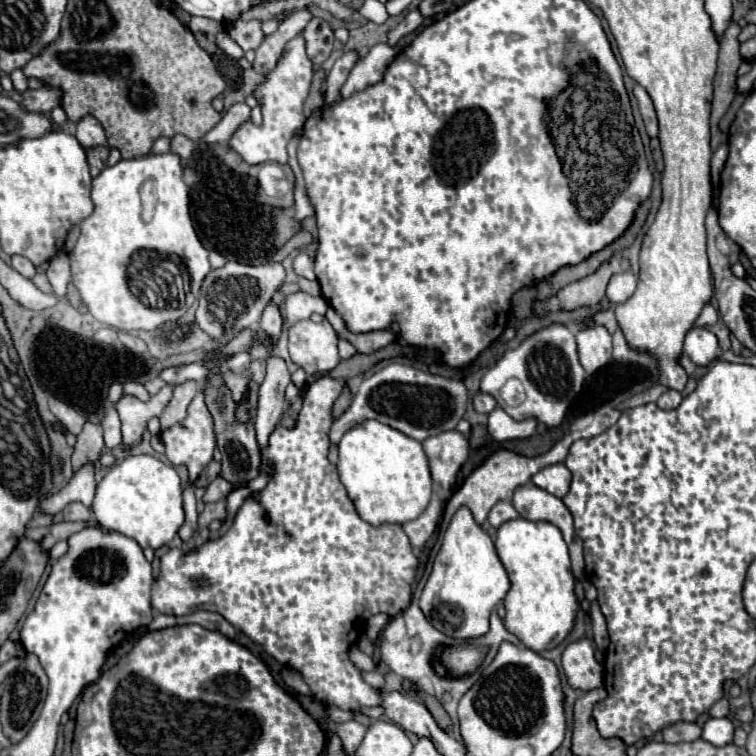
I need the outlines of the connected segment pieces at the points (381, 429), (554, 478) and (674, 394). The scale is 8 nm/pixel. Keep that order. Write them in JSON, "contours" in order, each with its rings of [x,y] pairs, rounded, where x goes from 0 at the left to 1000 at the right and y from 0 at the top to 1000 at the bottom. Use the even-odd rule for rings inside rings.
{"contours":[[[[483,556],[454,574],[454,579],[448,585],[446,622],[448,622],[448,632],[451,632],[462,659],[467,661],[475,683],[493,696],[504,696],[509,690],[536,693],[541,688],[549,688],[567,667],[570,632],[567,632],[567,614],[562,611],[562,598],[557,593],[557,585],[536,577],[533,571],[528,571],[512,561],[504,561],[501,556]]],[[[731,614],[731,616],[721,616],[718,622],[713,622],[705,630],[705,638],[729,651],[737,659],[745,659],[753,651],[753,640],[755,640],[755,627],[750,622],[747,614]]],[[[882,516],[882,519],[877,519],[872,524],[869,537],[877,540],[877,542],[890,542],[890,540],[896,540],[901,534],[901,529],[903,529],[903,524],[896,516]]]]}

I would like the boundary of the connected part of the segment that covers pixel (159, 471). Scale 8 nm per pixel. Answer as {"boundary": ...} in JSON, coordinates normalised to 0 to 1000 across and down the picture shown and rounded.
{"boundary":[[[181,601],[157,608],[139,624],[128,640],[120,675],[136,698],[181,714],[187,725],[210,725],[226,717],[245,690],[239,651],[239,635],[229,616],[221,616],[197,601]]]}

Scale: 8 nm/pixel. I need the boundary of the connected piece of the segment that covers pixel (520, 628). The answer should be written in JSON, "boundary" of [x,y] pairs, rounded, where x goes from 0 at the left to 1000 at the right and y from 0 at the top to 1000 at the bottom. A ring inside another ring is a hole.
{"boundary":[[[681,685],[657,698],[655,725],[676,767],[676,778],[665,794],[671,807],[671,833],[708,862],[734,857],[755,836],[763,810],[763,791],[758,783],[761,765],[753,746],[750,720],[739,698],[718,688],[702,690]]]}

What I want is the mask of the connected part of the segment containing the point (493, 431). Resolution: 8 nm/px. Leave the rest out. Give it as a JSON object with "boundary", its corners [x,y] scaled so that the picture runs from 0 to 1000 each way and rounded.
{"boundary":[[[655,540],[647,548],[644,569],[652,582],[657,585],[671,585],[671,582],[689,582],[700,579],[710,569],[710,556],[708,553],[694,553],[694,556],[679,556],[665,540]]]}

